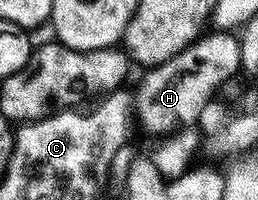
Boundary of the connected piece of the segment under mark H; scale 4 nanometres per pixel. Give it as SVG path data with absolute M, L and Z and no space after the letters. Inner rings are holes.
M224 30L213 31L213 36L209 34L201 35L200 39L193 44L183 48L177 56L170 58L164 64L157 64L149 67L148 72L140 80L140 89L134 92L134 112L144 123L144 128L148 132L160 132L167 134L176 131L181 126L192 126L197 123L196 119L200 115L205 115L206 109L211 105L214 97L219 93L222 82L226 78L237 75L240 68L240 44L235 40L235 35Z

